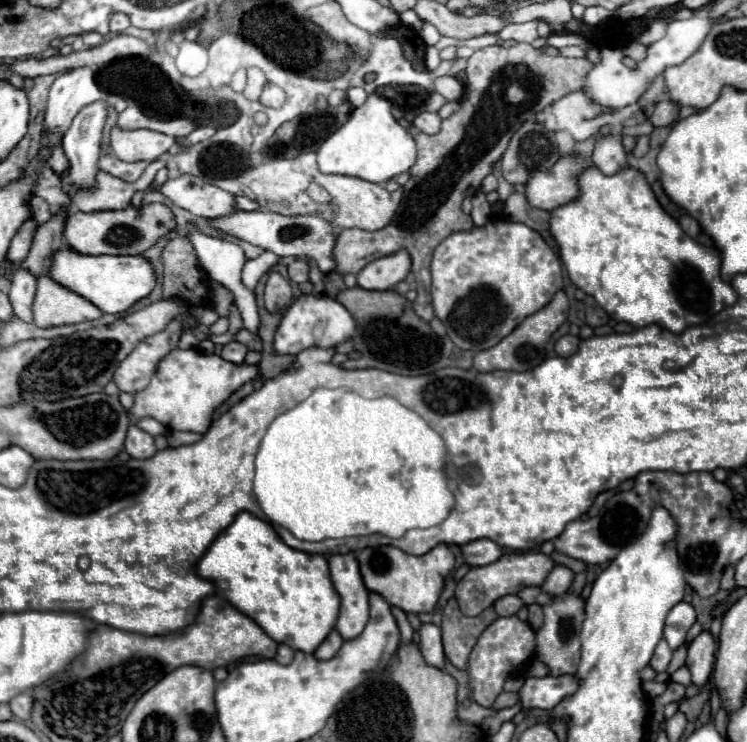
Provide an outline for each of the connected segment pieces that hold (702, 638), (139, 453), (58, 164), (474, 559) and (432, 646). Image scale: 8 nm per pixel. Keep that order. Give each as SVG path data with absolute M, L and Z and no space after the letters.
M702 631L688 647L686 667L690 669L694 687L700 689L710 679L714 667L714 653L716 653L716 643L708 631Z
M130 425L128 429L128 437L124 443L124 451L132 457L132 459L150 459L156 453L154 447L154 437L148 435L146 431L138 429L136 425Z
M56 147L56 149L50 153L48 165L50 165L58 175L62 175L62 169L66 169L66 157L62 157L62 147Z
M478 539L462 547L462 553L466 557L466 563L472 567L490 565L502 557L502 547L490 539Z
M426 623L418 631L418 637L420 637L420 651L424 655L424 661L436 669L444 669L444 651L442 651L442 641L440 641L440 627Z

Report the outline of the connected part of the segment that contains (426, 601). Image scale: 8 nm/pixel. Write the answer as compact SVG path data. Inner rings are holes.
M442 543L436 545L432 551L422 555L422 585L420 585L420 557L408 555L398 547L372 547L362 549L356 553L356 559L360 563L360 573L364 579L364 585L368 583L368 591L382 595L390 605L402 609L404 613L430 613L434 611L442 591L444 581L454 569L454 555L452 551Z

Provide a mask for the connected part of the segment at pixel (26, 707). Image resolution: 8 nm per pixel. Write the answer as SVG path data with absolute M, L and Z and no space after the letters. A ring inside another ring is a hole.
M20 693L18 697L14 697L14 701L10 701L10 709L18 721L30 719L32 707L34 707L34 699L30 693Z

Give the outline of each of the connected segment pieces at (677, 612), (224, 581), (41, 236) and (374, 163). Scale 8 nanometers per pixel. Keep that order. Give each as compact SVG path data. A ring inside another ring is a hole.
M678 603L666 617L666 627L664 627L664 639L668 641L668 645L672 649L680 647L686 639L688 629L694 625L696 621L696 613L692 609L692 605L688 603Z
M242 511L234 523L224 529L218 539L210 545L204 557L196 565L198 575L214 581L214 585L228 597L228 601L250 619L254 619L276 643L284 643L294 651L314 653L314 649L328 637L338 621L340 597L332 585L328 561L318 555L308 555L296 549L290 549L272 529L270 523L254 517L248 511Z
M60 209L50 221L46 221L44 225L38 227L38 231L34 235L34 241L32 241L32 249L30 249L28 257L20 263L22 269L26 269L36 279L42 277L42 275L48 275L48 271L50 271L50 257L60 247L66 245L66 241L62 237L64 217L66 217L66 209Z
M370 95L368 101L354 109L350 119L334 131L318 149L318 167L322 173L350 175L370 183L386 183L400 173L410 171L416 163L416 145L410 133L394 119L392 105L380 95Z

